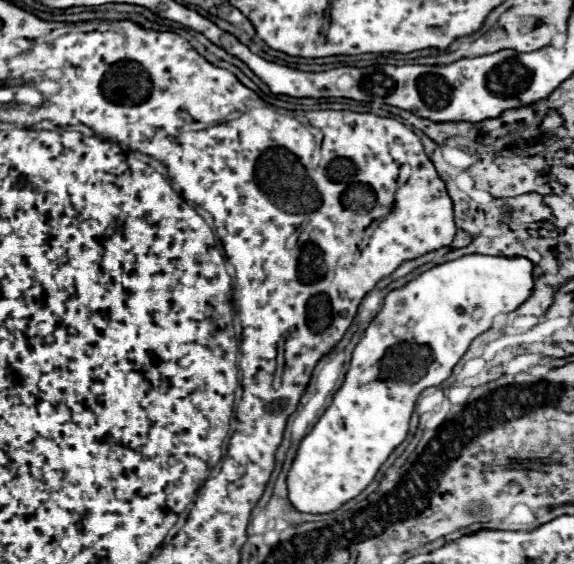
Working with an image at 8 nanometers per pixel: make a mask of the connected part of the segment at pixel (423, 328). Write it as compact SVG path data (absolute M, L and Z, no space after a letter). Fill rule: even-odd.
M470 254L434 266L406 286L392 290L386 296L382 310L366 328L362 340L356 344L346 372L346 382L334 394L328 410L320 416L312 432L304 436L296 450L296 458L288 472L288 494L292 506L300 512L326 514L358 496L374 480L392 450L404 442L410 414L420 392L442 384L452 374L458 360L466 354L472 340L492 326L492 318L502 312L514 312L528 300L532 288L532 262L528 258Z

